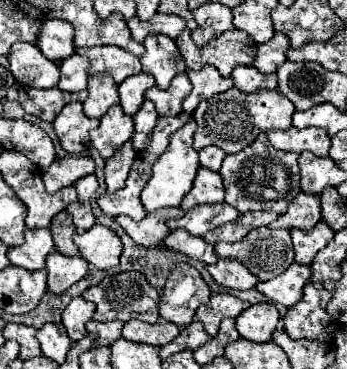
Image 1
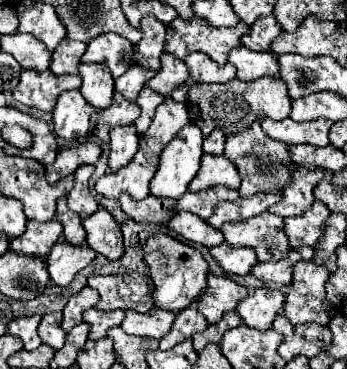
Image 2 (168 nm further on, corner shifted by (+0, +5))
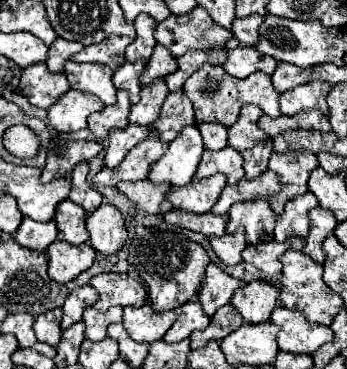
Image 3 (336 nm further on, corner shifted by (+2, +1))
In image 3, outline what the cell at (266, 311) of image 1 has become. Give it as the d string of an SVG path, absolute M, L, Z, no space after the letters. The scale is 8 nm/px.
M250 281L236 289L232 305L248 323L264 323L270 319L272 309L278 305L278 287L268 281Z

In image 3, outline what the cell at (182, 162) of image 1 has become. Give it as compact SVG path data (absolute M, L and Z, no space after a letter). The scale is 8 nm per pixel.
M188 125L182 133L168 145L168 151L152 163L148 179L152 183L170 183L170 185L186 185L192 181L196 167L200 163L204 151L202 135L196 125Z

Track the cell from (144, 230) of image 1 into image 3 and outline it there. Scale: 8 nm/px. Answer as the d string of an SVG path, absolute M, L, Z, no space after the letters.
M144 179L144 181L134 181L134 183L122 181L116 187L148 213L166 213L172 209L172 203L166 199L170 185L152 185L152 181Z

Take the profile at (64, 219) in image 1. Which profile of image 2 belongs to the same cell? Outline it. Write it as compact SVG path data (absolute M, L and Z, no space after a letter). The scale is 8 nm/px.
M62 197L58 201L58 209L56 209L56 221L62 223L64 227L64 243L70 243L70 245L82 245L84 243L84 227L82 227L82 221L76 213L72 213L66 205L66 197Z

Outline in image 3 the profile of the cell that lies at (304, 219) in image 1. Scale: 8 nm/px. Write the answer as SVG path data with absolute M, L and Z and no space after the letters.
M296 151L272 153L268 169L280 175L280 185L282 185L280 193L268 199L270 209L276 215L284 211L284 205L290 199L304 195L308 191L308 177L316 167L318 167L318 159L314 153L296 153Z

